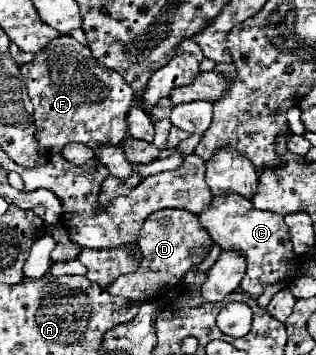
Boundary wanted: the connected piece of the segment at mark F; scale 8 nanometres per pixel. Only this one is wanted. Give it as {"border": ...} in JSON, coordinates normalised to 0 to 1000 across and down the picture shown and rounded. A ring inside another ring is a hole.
{"border":[[[184,101],[165,113],[146,135],[133,135],[127,152],[95,180],[63,186],[70,214],[89,242],[89,265],[108,293],[108,344],[114,344],[114,389],[133,411],[158,417],[165,428],[196,428],[209,400],[253,400],[291,423],[304,423],[323,406],[373,411],[405,383],[405,310],[424,293],[424,254],[399,237],[399,225],[361,203],[342,197],[329,180],[316,186],[285,135],[241,118],[228,101]]]}

